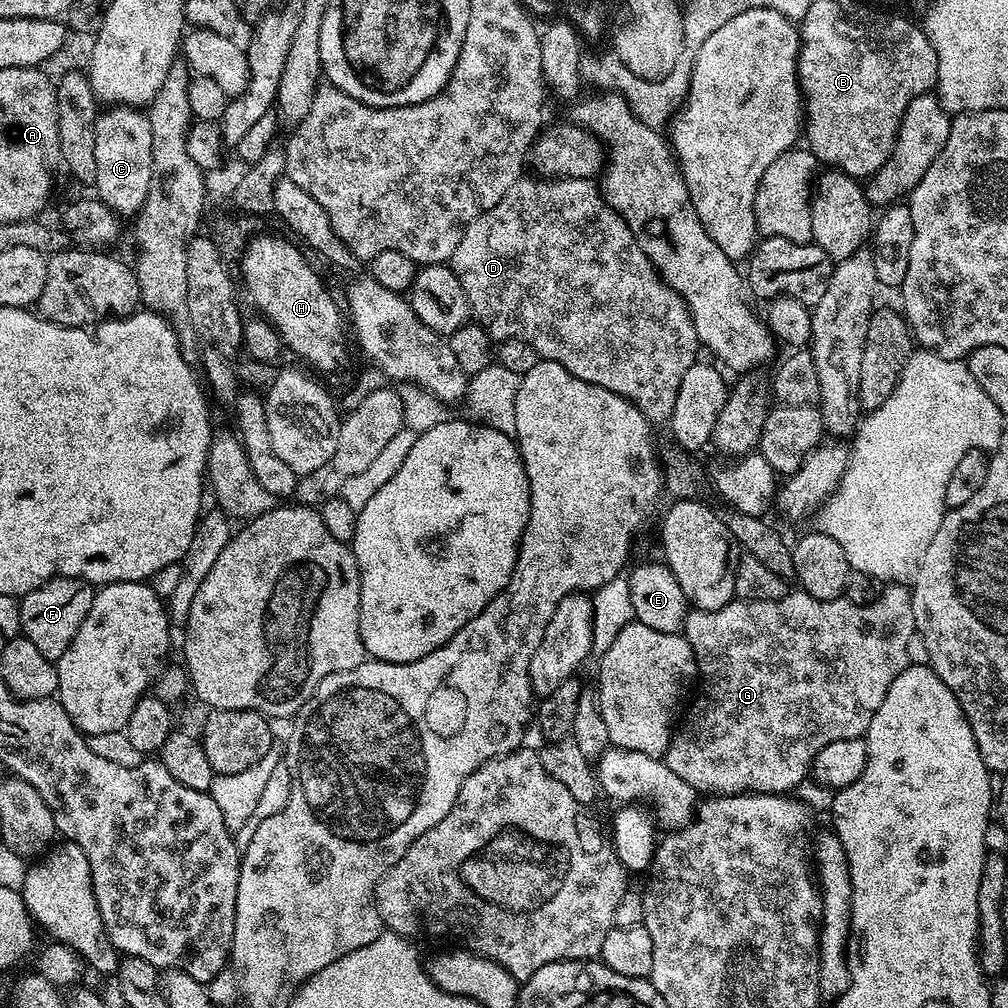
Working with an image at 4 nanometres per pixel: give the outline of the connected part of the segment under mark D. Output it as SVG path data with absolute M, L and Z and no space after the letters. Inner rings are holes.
M569 176L528 179L517 180L514 187L489 212L483 212L477 220L470 222L462 234L462 242L458 242L452 255L450 267L458 282L462 282L462 290L468 296L475 323L482 325L493 341L518 338L522 342L530 342L530 346L534 346L541 358L561 363L566 370L570 370L570 374L602 386L613 397L631 405L635 411L637 408L646 419L671 421L674 401L678 399L678 386L682 386L682 377L686 375L686 370L690 370L690 366L698 362L696 351L701 351L702 348L686 302L670 285L664 283L652 261L646 258L642 246L638 246L624 219L604 201L603 191L597 185L595 188L592 180L579 180Z

